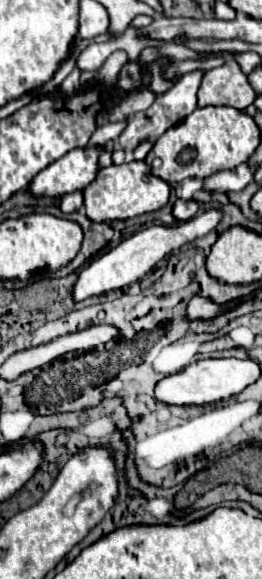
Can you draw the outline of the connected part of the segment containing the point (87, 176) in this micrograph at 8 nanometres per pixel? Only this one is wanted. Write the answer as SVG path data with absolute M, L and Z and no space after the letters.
M100 147L72 149L62 159L42 169L28 185L32 197L58 197L72 191L82 191L90 185L98 173Z

